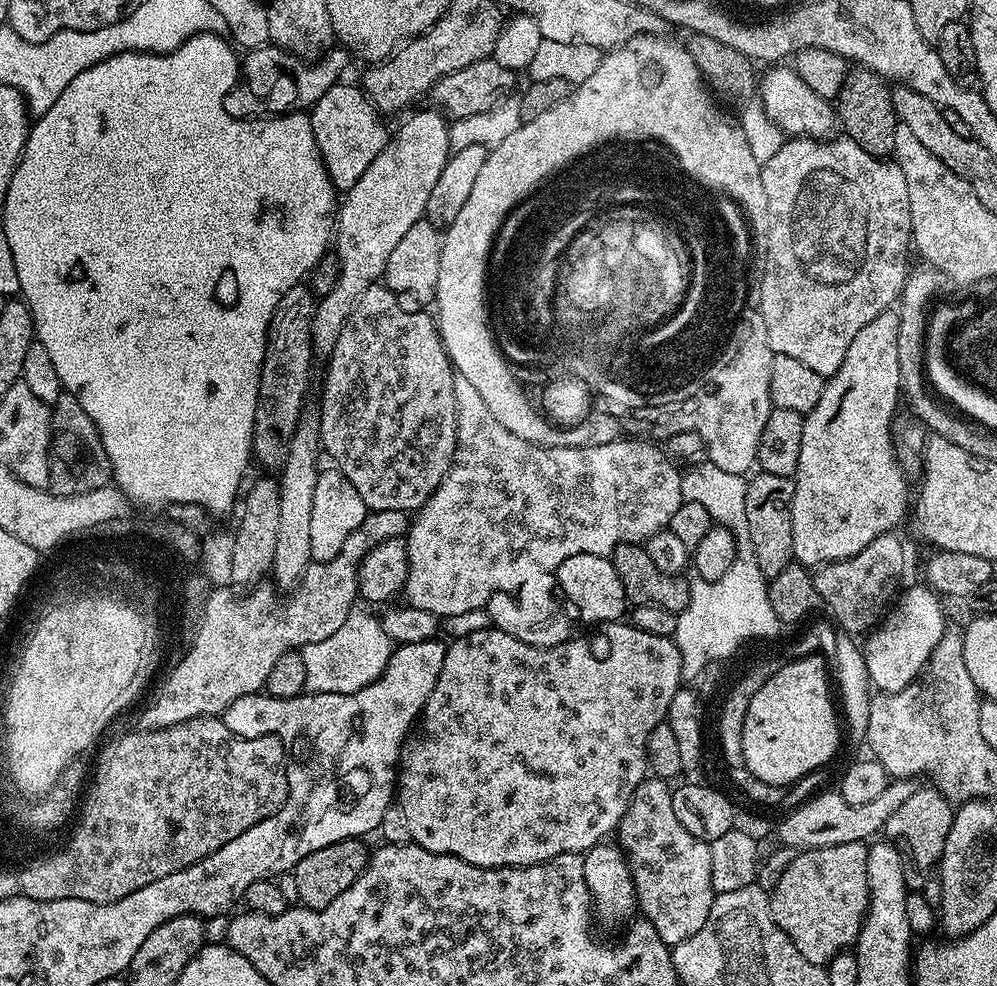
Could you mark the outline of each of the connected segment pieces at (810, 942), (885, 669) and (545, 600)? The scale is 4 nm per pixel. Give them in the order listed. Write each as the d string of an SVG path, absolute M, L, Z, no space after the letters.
M865 841L842 842L838 846L805 848L797 851L793 860L774 886L768 897L772 920L788 935L790 942L798 946L798 954L806 962L824 966L839 952L851 949L856 943L864 915L868 912L868 883L866 882L866 858L869 845Z
M926 586L906 588L899 593L879 627L867 637L869 640L862 644L871 687L880 694L891 694L910 686L924 671L930 654L934 654L934 646L938 646L946 631L937 593Z
M553 573L534 574L515 592L499 592L488 600L486 615L489 616L491 627L502 630L530 646L549 648L569 639L568 616L560 609L561 601L552 597L554 592Z

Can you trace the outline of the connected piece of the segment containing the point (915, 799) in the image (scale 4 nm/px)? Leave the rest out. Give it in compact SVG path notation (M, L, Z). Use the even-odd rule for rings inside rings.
M920 786L884 823L883 835L887 843L892 844L894 850L898 850L898 858L902 858L904 877L909 889L924 889L928 879L937 871L942 850L946 846L946 834L950 834L953 815L952 801L941 795L937 788Z

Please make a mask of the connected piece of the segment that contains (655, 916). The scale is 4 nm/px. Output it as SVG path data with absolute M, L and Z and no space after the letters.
M645 778L636 788L632 801L628 803L626 814L621 818L618 827L618 843L635 863L632 864L632 881L636 891L636 906L639 915L650 922L658 932L658 938L666 945L686 942L710 918L710 906L714 899L711 886L711 846L707 840L699 840L674 814L672 788L669 781Z

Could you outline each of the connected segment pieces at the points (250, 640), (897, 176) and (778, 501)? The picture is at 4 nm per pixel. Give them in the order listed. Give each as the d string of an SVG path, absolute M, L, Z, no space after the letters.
M386 510L385 512L369 511L368 517L346 538L342 550L333 558L323 562L313 562L308 565L303 578L300 579L292 598L292 624L284 617L280 604L276 601L277 593L271 587L256 586L251 589L249 596L235 596L231 587L214 588L205 600L205 606L195 628L195 636L187 645L188 653L172 668L172 673L160 684L156 697L144 708L140 716L139 727L145 732L154 732L178 726L187 720L193 720L199 716L215 716L227 713L230 702L236 698L242 698L246 694L260 692L264 688L266 678L270 670L274 670L274 662L283 652L289 651L288 631L292 628L291 647L301 650L308 643L322 642L332 634L337 633L346 621L348 615L358 604L358 582L360 581L360 563L370 549L377 548L385 540L395 540L407 533L410 520L403 512Z
M788 138L788 139L785 139L785 140L784 140L784 141L783 141L783 144L782 144L782 146L781 146L781 148L780 148L780 149L779 149L779 150L778 150L778 152L777 152L777 153L775 153L775 154L774 154L774 156L773 156L773 157L772 157L772 158L770 158L770 160L769 160L769 161L766 161L766 162L764 162L764 163L763 163L763 164L762 164L762 167L761 167L761 169L760 169L760 173L761 173L761 174L762 174L762 186L763 186L763 187L764 187L764 189L765 189L765 190L766 190L766 206L767 206L767 207L768 207L768 228L769 228L769 229L770 229L770 231L771 231L771 259L770 259L770 262L769 262L769 264L768 264L768 267L767 267L767 276L765 276L765 278L764 278L764 287L763 287L763 301L762 301L762 303L761 303L761 304L759 304L759 305L758 305L758 311L760 311L760 313L761 313L761 314L762 314L762 318L763 318L763 319L764 319L764 321L765 321L765 322L766 322L766 338L770 338L770 346L771 346L771 347L772 347L772 348L773 348L773 351L774 351L774 352L775 352L775 355L778 355L778 356L785 356L785 357L786 357L786 358L798 358L798 362L803 362L803 363L804 363L804 365L805 365L805 366L810 366L810 370L814 370L814 374L818 374L818 375L819 375L819 376L823 376L823 377L825 377L825 378L827 378L827 377L830 377L830 376L832 376L832 375L833 375L833 374L834 374L834 373L836 373L836 371L837 371L837 370L838 370L838 366L842 366L842 358L843 358L843 357L844 357L844 355L845 355L845 354L846 354L846 350L850 350L850 342L854 342L854 338L855 338L855 336L857 336L857 335L858 335L858 330L862 330L862 326L867 326L867 325L868 325L868 323L870 323L870 321L872 321L872 320L873 320L873 318L878 318L878 314L882 314L882 313L883 313L883 312L886 312L886 311L889 311L889 309L891 309L891 308L892 308L892 307L893 307L893 305L895 305L895 304L896 304L896 303L897 303L897 301L899 301L899 298L900 298L900 291L901 291L901 290L902 290L902 289L903 289L903 288L904 288L904 283L905 283L905 282L906 282L906 278L907 278L907 277L908 277L908 273L909 273L909 271L910 271L910 265L908 265L908 248L909 248L909 252L910 252L910 245L911 245L911 244L912 244L912 243L913 243L913 239L912 239L912 219L911 219L911 218L910 218L910 190L906 190L906 178L905 178L905 177L904 177L904 175L902 175L902 170L901 170L901 169L900 169L900 167L898 167L898 166L897 166L897 165L896 165L896 164L895 164L895 162L893 162L893 161L892 161L892 160L891 160L891 159L888 159L888 158L884 158L884 159L881 159L881 160L879 160L879 159L877 159L877 157L874 157L874 156L871 156L871 154L870 154L870 153L868 153L868 152L867 152L867 151L866 151L866 150L862 150L862 146L858 146L858 142L854 142L854 141L853 141L853 140L849 140L849 139L847 139L847 138L839 138L839 139L840 139L840 140L828 140L828 139L832 139L832 138Z
M757 471L747 481L746 519L750 528L750 539L754 546L754 558L758 558L758 566L766 578L782 574L788 564L793 563L792 547L792 499L794 483L789 477Z

